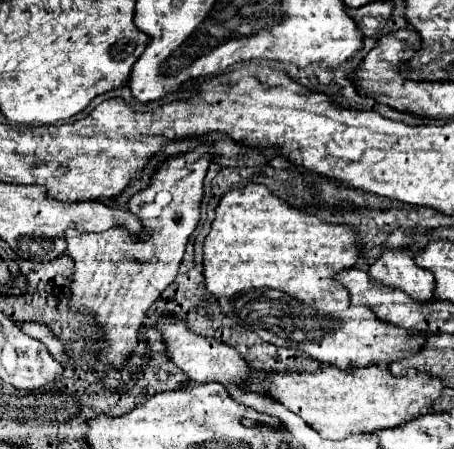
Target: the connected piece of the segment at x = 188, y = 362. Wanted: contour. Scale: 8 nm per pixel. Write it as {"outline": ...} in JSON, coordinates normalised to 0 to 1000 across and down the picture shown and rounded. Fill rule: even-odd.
{"outline":[[[352,710],[348,733],[361,746],[361,768],[366,768],[379,804],[392,817],[405,817],[410,835],[432,853],[463,853],[463,849],[520,853],[524,844],[542,844],[542,835],[564,835],[551,817],[542,817],[542,804],[533,804],[533,795],[524,795],[507,768],[493,768],[480,755],[436,751],[436,746],[419,742],[405,715],[383,719],[379,710]]]}

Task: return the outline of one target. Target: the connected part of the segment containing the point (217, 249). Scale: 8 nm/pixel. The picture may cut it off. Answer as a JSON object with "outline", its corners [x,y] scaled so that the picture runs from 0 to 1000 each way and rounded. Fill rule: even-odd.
{"outline":[[[542,412],[537,421],[520,421],[520,425],[507,425],[498,430],[489,443],[485,443],[485,457],[476,465],[476,488],[467,497],[467,510],[454,528],[454,541],[449,541],[449,617],[454,617],[454,644],[463,653],[471,653],[471,661],[480,666],[493,702],[515,715],[515,719],[533,719],[537,728],[551,728],[551,737],[564,737],[581,759],[599,764],[599,768],[612,768],[612,773],[634,773],[634,777],[656,777],[656,782],[670,782],[674,791],[683,791],[687,800],[705,804],[705,808],[727,808],[727,813],[740,813],[749,822],[767,822],[767,817],[806,817],[806,813],[859,813],[877,800],[890,800],[890,795],[903,795],[912,786],[921,786],[934,764],[938,764],[938,742],[930,737],[903,737],[903,733],[890,733],[890,728],[872,728],[872,724],[859,724],[859,719],[846,719],[837,715],[815,684],[780,684],[775,688],[775,675],[771,675],[771,653],[762,648],[758,635],[749,635],[740,626],[740,608],[744,604],[758,604],[758,599],[775,599],[793,577],[793,537],[784,528],[784,514],[771,506],[771,501],[736,501],[736,497],[722,497],[714,488],[700,488],[692,479],[674,479],[665,474],[661,465],[634,457],[630,448],[612,443],[604,430],[590,425],[590,416],[581,412]]]}

